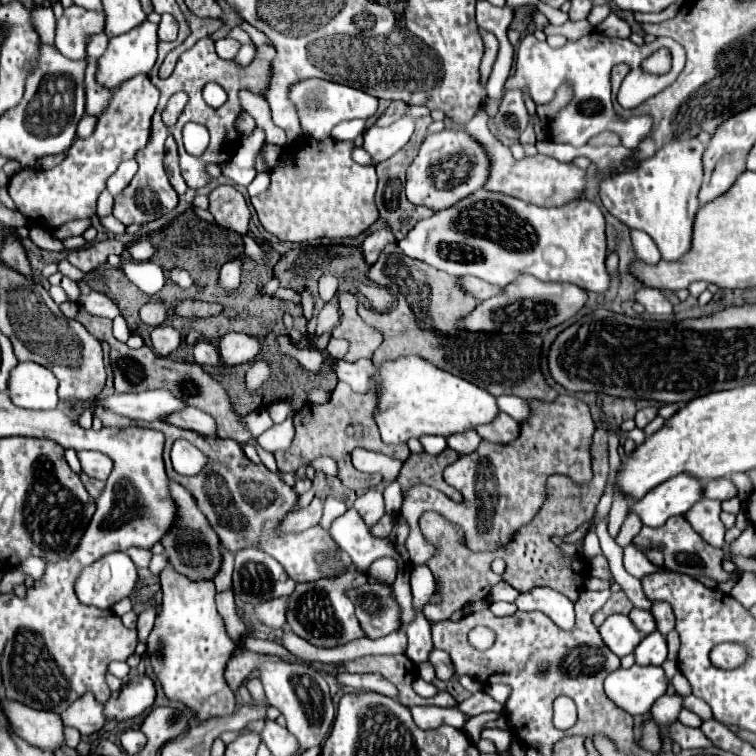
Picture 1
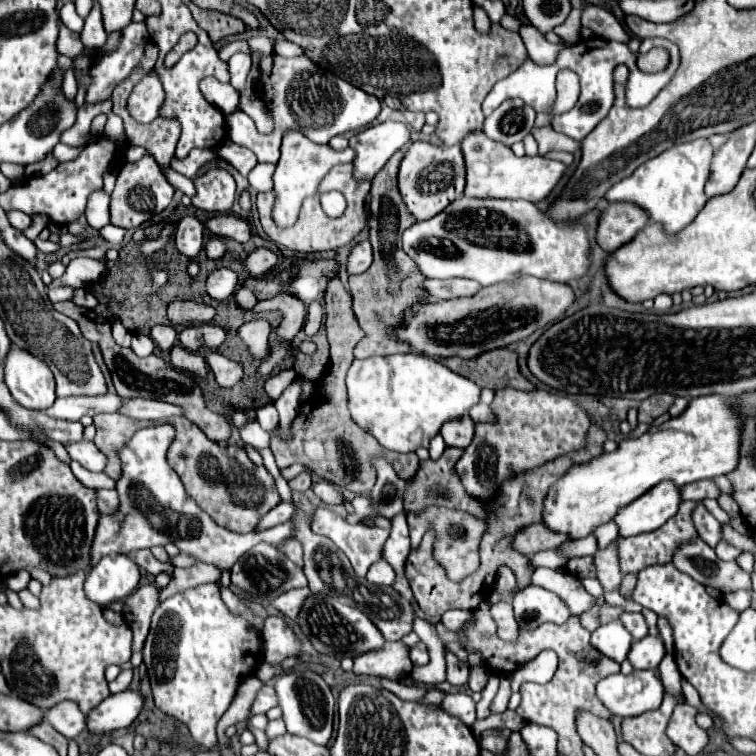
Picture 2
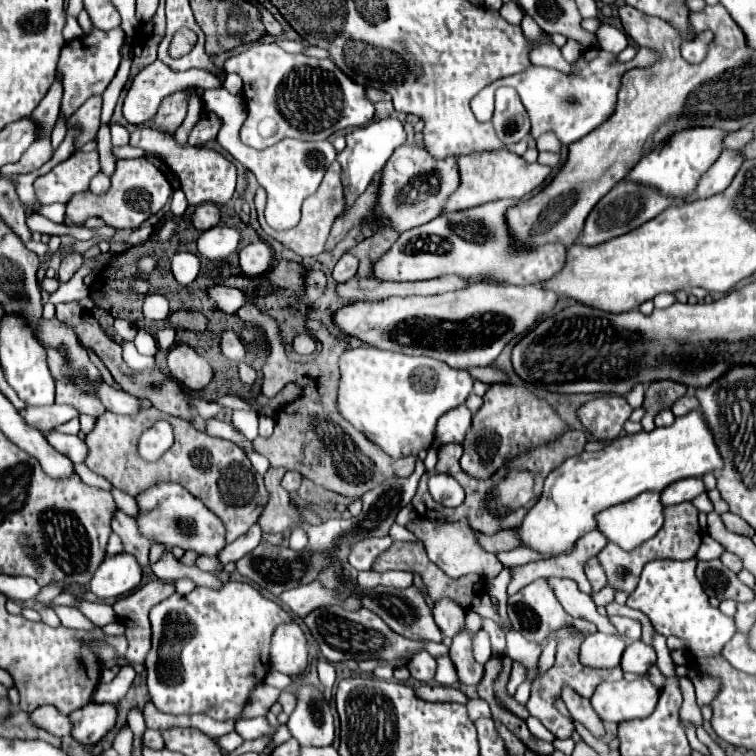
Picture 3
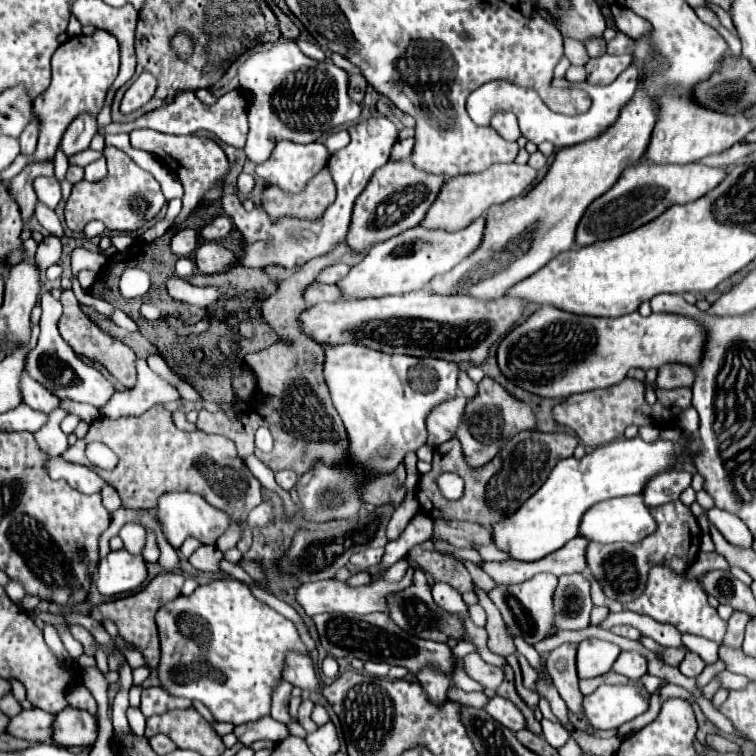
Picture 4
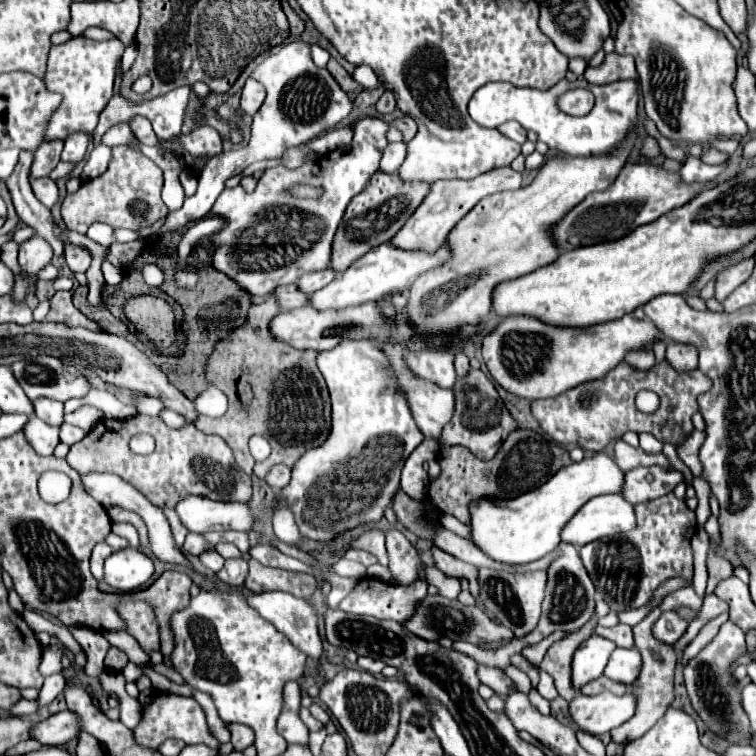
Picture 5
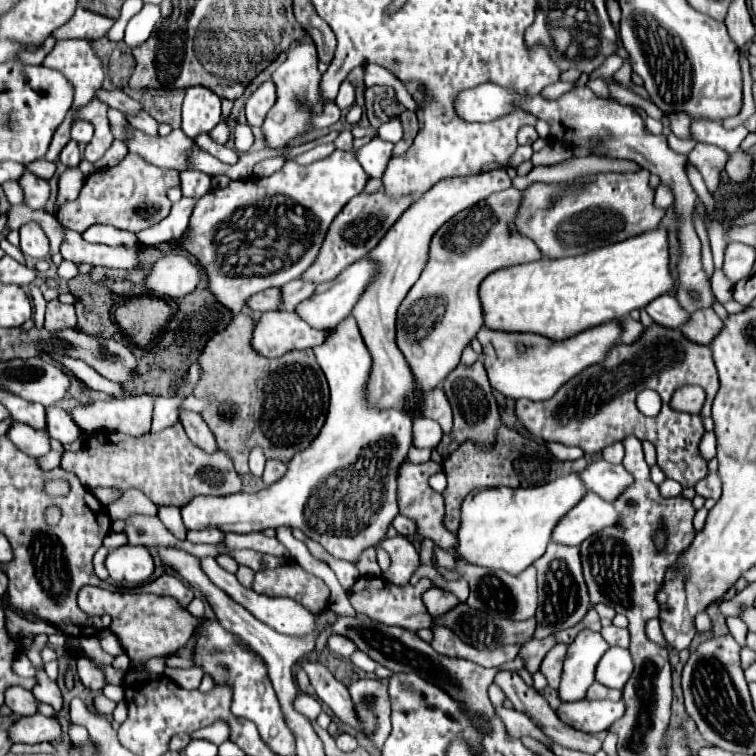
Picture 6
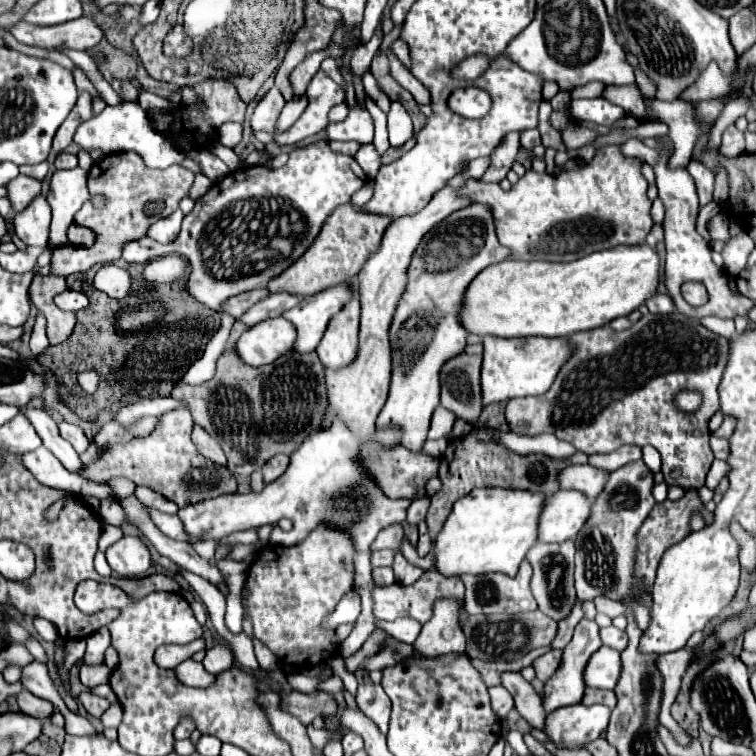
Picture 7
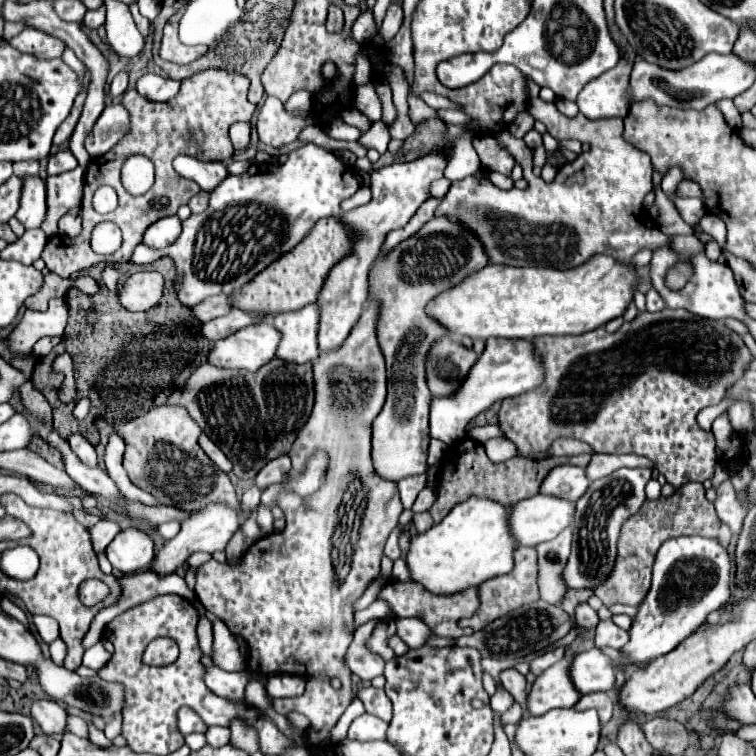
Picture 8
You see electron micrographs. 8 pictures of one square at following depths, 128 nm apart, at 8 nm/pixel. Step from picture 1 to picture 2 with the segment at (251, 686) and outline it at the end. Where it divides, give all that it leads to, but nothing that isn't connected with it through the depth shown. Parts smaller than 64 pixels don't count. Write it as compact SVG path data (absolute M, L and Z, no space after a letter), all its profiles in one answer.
M264 684L264 688L258 692L256 696L256 702L254 702L254 708L252 708L252 714L266 714L272 706L278 706L278 698L274 694L274 688L272 684Z

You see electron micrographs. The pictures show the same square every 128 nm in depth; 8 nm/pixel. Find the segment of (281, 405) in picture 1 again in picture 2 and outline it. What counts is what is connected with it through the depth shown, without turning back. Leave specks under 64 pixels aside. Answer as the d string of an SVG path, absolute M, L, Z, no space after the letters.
M266 404L262 408L256 410L258 414L258 424L266 430L266 432L272 432L276 426L278 426L278 410L274 408L274 404Z

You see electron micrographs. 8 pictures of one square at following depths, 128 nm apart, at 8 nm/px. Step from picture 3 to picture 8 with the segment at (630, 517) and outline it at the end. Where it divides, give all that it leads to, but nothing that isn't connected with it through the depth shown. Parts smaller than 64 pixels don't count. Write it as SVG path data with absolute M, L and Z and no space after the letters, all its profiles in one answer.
M536 494L510 506L510 532L520 546L552 540L574 516L574 504L562 498Z

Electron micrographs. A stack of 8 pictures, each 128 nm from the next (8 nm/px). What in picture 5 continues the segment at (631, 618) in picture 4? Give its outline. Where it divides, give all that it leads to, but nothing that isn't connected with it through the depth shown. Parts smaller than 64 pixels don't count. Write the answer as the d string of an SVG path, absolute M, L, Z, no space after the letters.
M668 610L668 612L662 612L662 616L654 624L652 632L654 632L654 636L658 640L674 644L674 642L678 642L682 638L686 628L688 628L688 622L684 618L678 618L678 614L674 614L674 610Z

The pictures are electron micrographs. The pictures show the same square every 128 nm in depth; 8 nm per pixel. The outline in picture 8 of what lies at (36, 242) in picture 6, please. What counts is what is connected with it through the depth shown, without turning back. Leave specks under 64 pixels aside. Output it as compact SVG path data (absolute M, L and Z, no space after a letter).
M22 176L22 198L16 218L26 228L38 228L46 216L46 184L40 176Z

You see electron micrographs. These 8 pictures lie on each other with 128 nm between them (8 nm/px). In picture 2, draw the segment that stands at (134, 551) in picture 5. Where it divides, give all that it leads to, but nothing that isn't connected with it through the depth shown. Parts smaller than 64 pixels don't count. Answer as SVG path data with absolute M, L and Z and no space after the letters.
M116 554L102 558L88 574L86 574L86 596L96 604L108 604L116 600L124 600L138 588L140 570L132 556Z

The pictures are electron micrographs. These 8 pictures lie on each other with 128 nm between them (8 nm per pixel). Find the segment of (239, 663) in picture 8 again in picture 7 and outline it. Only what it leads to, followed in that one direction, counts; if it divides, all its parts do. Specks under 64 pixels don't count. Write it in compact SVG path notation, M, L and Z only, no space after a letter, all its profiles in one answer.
M216 644L210 650L206 650L202 664L208 672L222 674L224 670L228 670L234 664L234 658L232 658L232 652L224 644Z

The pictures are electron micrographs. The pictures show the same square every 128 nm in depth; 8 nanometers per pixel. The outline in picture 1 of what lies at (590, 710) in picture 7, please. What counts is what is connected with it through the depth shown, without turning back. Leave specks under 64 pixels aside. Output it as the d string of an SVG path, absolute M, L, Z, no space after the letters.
M660 666L618 668L604 680L606 696L632 716L644 716L652 704L666 692L668 678Z

